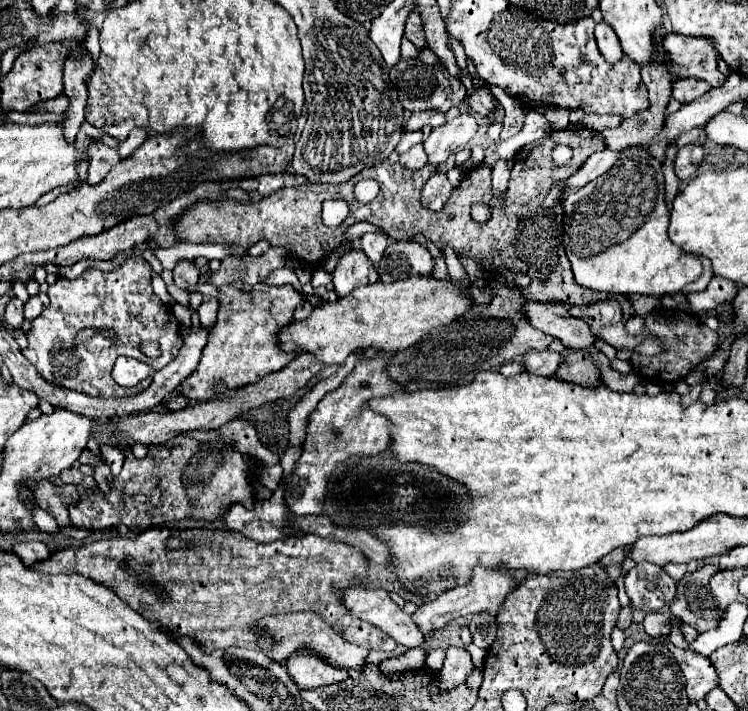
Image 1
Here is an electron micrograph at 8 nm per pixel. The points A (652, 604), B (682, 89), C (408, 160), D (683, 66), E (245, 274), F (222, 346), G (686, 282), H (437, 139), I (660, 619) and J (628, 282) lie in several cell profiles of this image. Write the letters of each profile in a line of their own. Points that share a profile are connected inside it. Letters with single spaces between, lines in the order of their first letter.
A
B
C
D
E
F
G J
H
I

